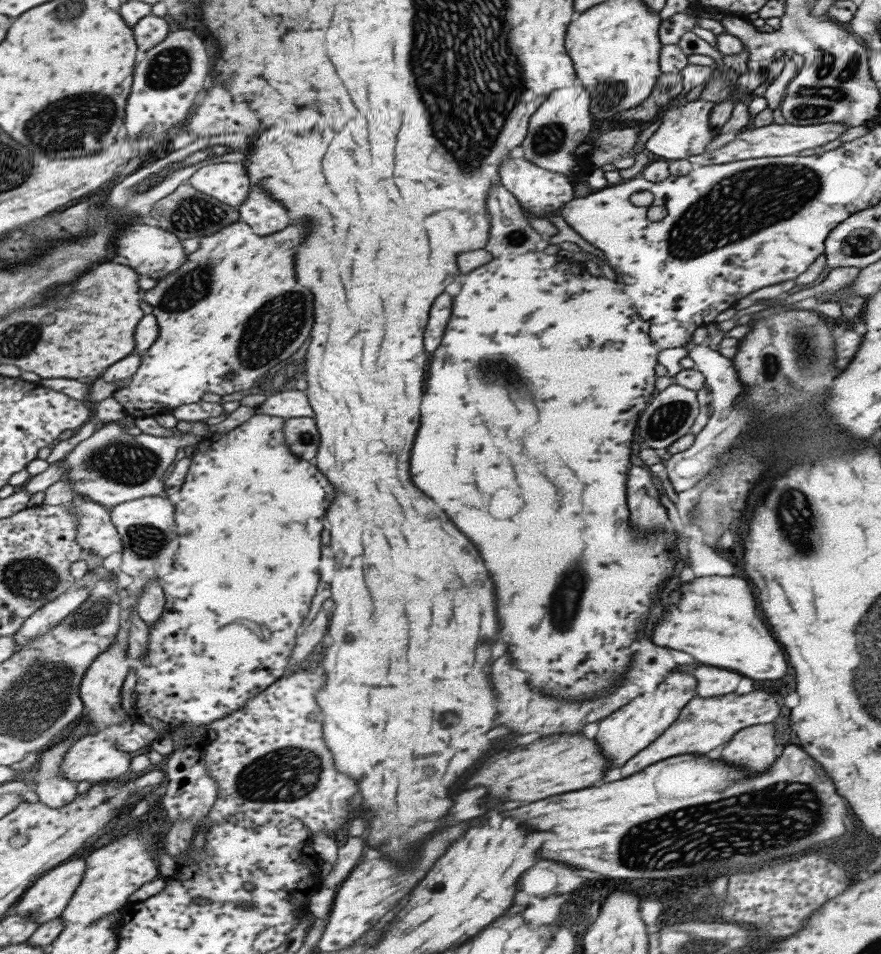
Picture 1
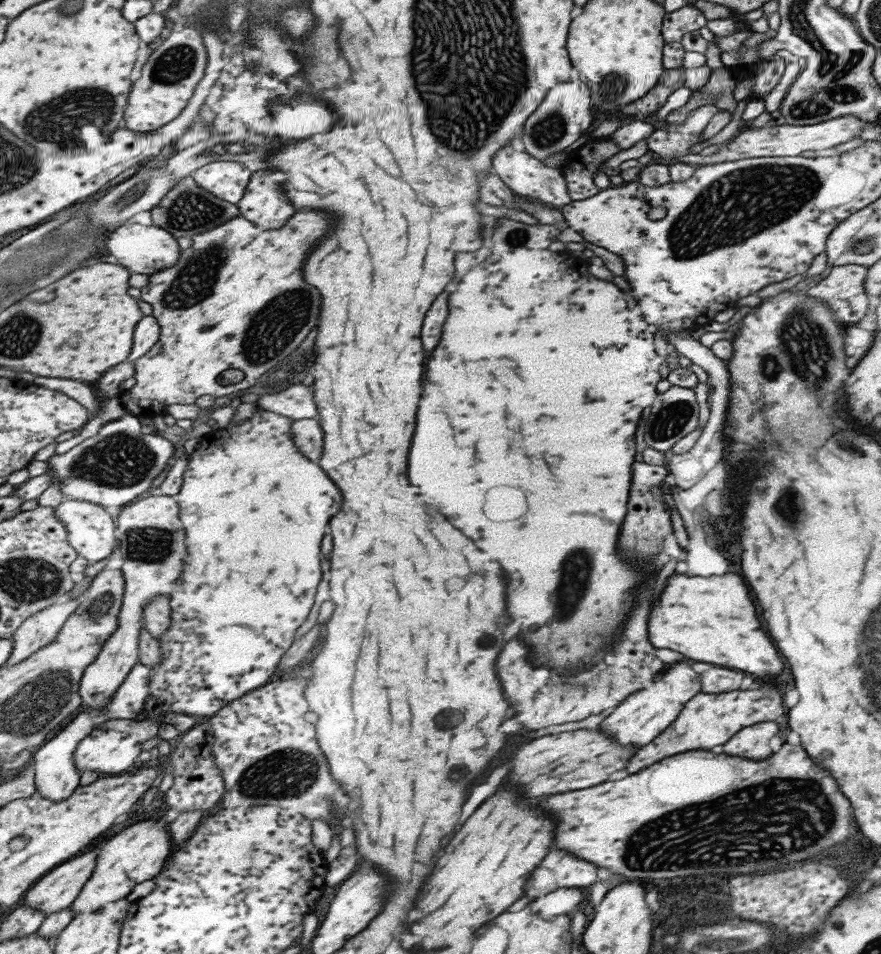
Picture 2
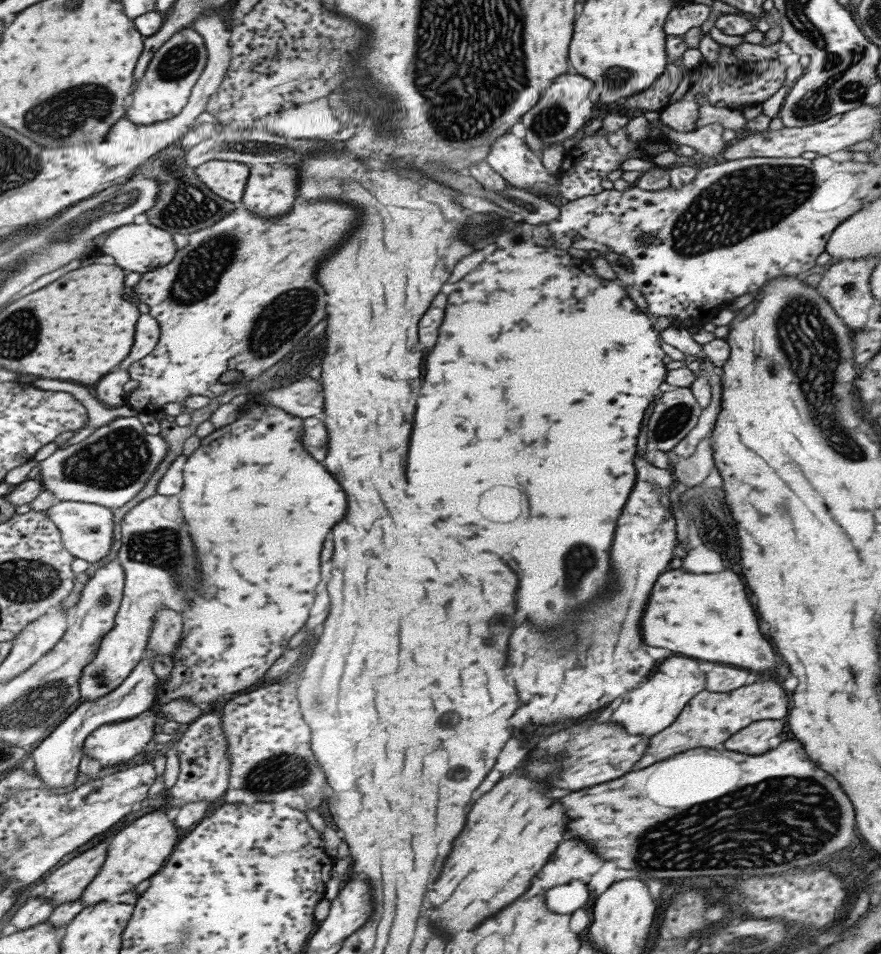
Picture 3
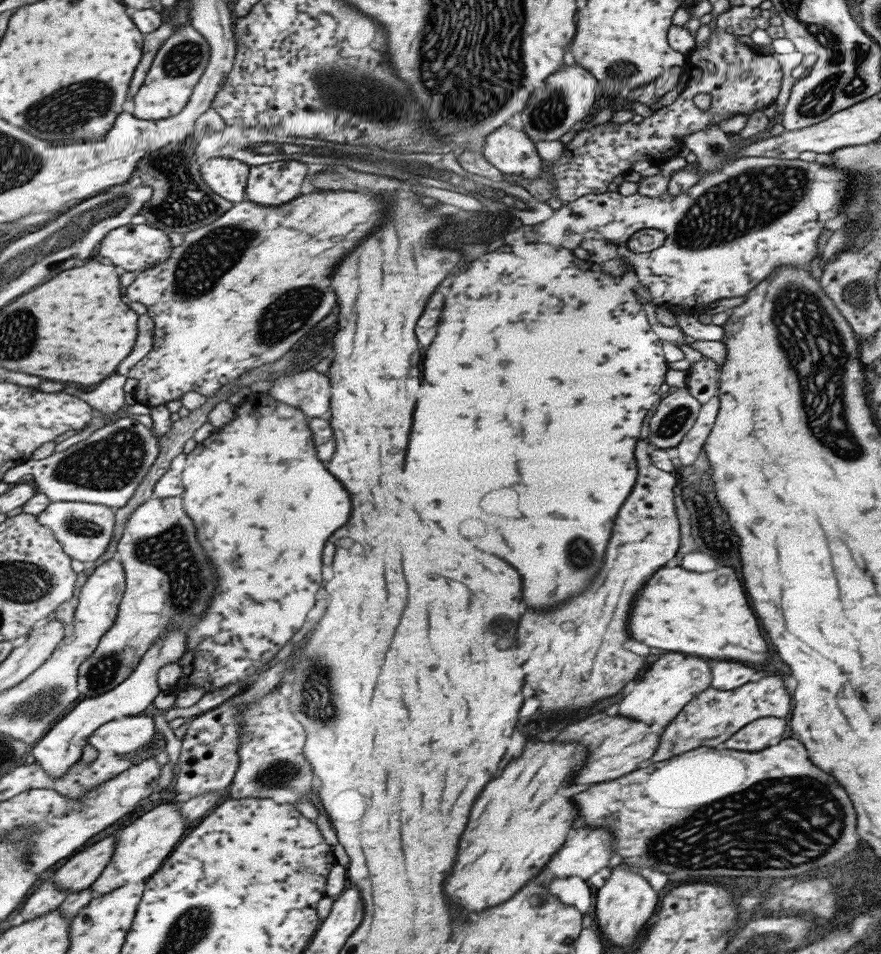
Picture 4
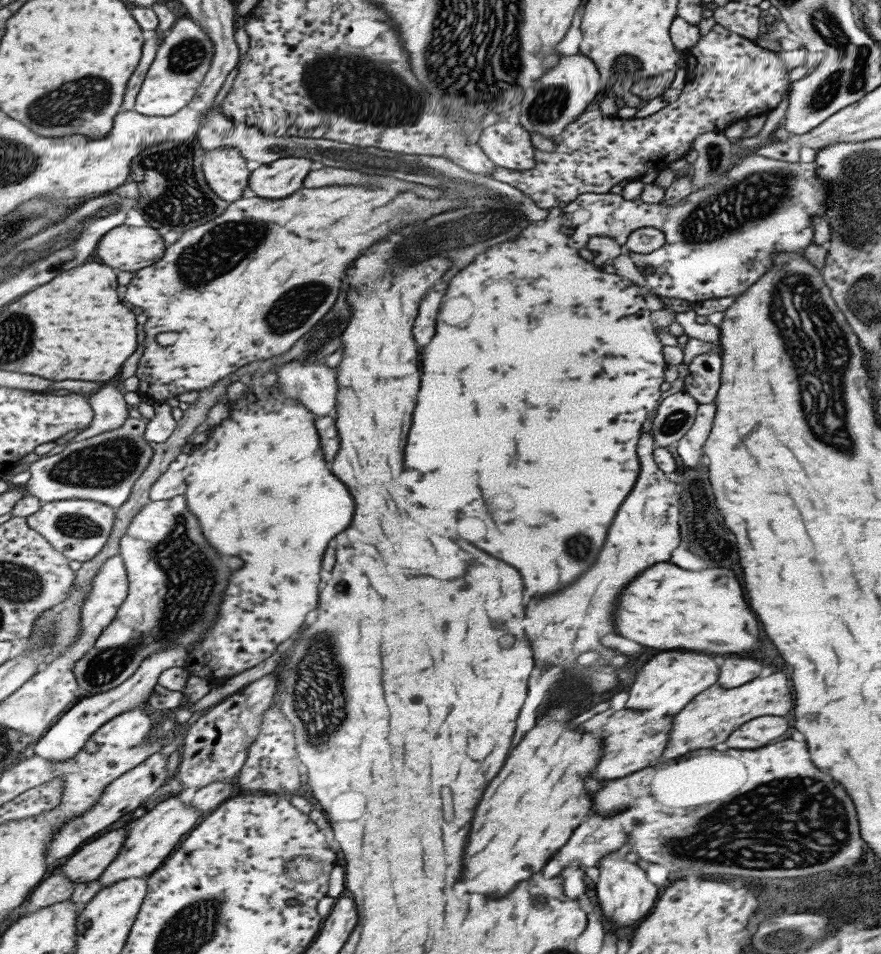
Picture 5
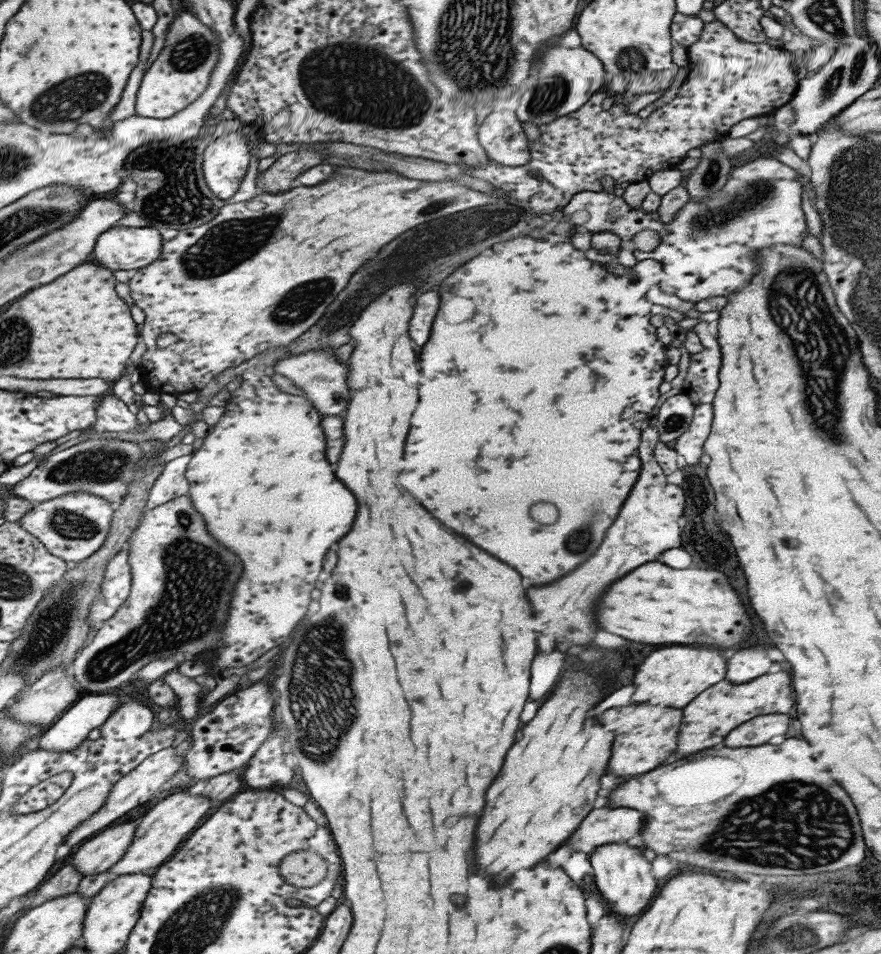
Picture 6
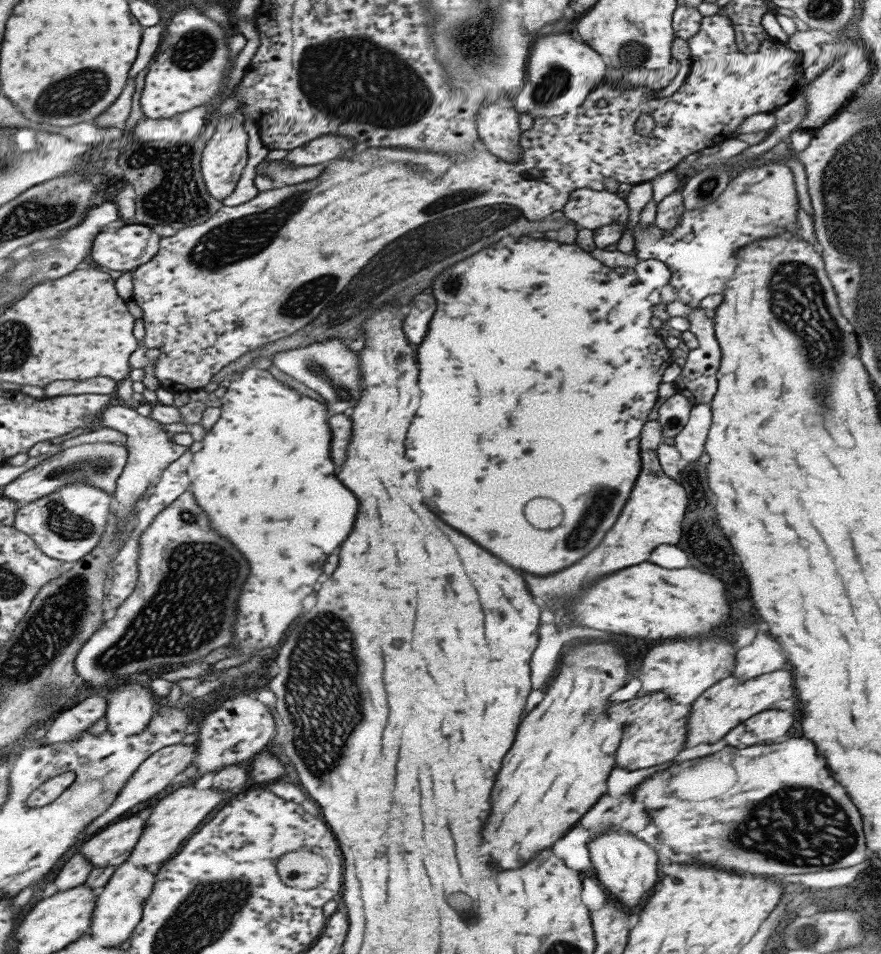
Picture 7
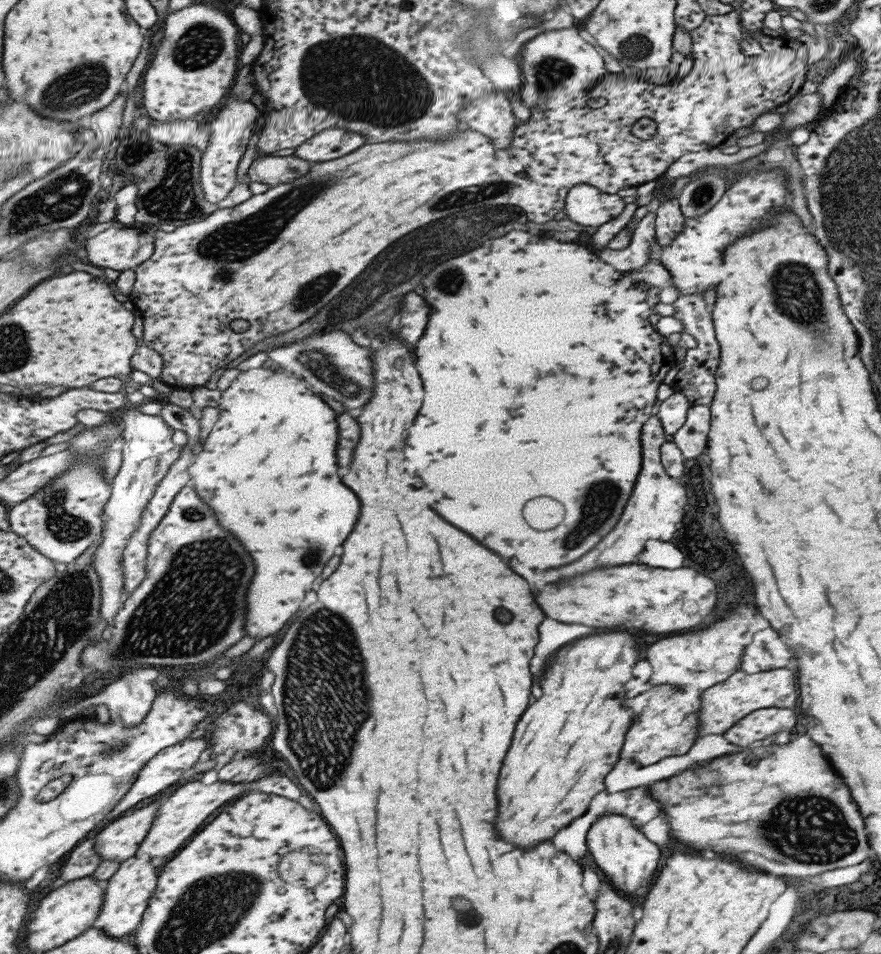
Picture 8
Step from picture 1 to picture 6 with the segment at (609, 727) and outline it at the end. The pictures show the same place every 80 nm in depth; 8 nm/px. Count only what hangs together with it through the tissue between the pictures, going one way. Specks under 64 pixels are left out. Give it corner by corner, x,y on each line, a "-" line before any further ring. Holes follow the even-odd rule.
663,646
653,650
643,664
637,668
633,682
637,684
631,702
655,702
653,705
663,705
682,709
691,702
699,692
723,680
725,676
725,658
719,650
699,648
697,646

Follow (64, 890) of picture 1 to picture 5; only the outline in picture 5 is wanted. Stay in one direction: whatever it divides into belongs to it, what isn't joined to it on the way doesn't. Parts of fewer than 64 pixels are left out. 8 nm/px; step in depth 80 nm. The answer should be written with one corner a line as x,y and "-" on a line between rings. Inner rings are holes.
113,828
102,837
88,842
83,846
83,850
79,850
66,862
61,872
75,884
97,880
121,852
126,840
126,831
127,828
125,830

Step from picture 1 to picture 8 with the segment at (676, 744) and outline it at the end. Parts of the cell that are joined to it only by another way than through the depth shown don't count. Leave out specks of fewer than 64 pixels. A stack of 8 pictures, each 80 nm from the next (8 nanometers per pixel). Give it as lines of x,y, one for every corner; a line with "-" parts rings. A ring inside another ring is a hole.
776,668
763,672
747,674
735,671
723,682
706,688
700,694
700,713
698,716
698,737
710,734
722,735
730,726
733,726
745,714
757,708
791,708
797,700
797,682
791,670

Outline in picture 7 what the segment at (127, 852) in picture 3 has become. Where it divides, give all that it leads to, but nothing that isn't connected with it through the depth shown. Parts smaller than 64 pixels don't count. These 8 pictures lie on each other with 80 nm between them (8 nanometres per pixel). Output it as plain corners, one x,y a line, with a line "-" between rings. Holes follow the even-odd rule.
184,786
175,789
155,804
147,817
145,831
138,838
133,852
124,863
131,867
146,867
149,864
167,862
200,826
201,820
210,812
214,812
215,806
227,796
227,791
220,791
211,787
197,790
193,786

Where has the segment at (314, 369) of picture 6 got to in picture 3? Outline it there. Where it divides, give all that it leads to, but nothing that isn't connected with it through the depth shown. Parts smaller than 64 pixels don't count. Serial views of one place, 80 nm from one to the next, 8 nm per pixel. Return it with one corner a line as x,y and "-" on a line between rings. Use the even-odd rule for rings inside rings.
303,376
283,388
269,389
263,398
277,409
300,419
320,417
323,412
323,395
319,381

